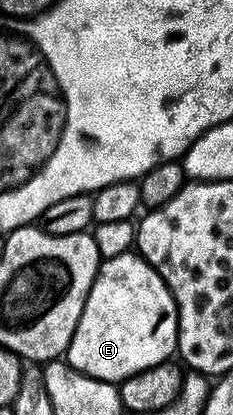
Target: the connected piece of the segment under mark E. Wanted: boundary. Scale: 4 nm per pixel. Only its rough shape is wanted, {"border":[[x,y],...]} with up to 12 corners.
{"border":[[139,253],[103,260],[67,363],[119,385],[177,354],[178,309]]}

